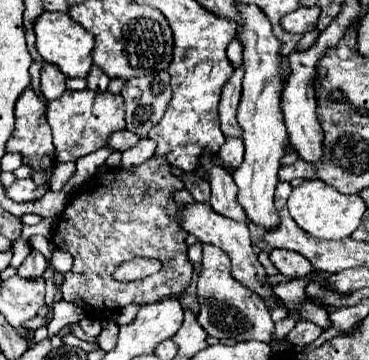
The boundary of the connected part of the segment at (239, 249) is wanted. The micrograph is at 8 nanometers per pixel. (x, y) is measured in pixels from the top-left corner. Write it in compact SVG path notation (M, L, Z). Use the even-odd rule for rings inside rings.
M189 204L185 206L185 210L177 212L177 218L179 222L183 224L183 230L193 234L199 242L203 244L213 244L213 246L219 246L229 258L231 258L231 276L241 282L243 286L251 288L255 294L259 294L263 298L263 302L267 304L269 310L277 308L277 296L275 292L271 290L271 284L267 282L267 274L265 274L265 268L259 264L257 260L257 254L253 252L253 244L251 244L251 238L249 238L249 230L247 230L247 224L235 224L233 220L227 220L225 216L219 216L217 212L211 212L211 206L209 204Z

